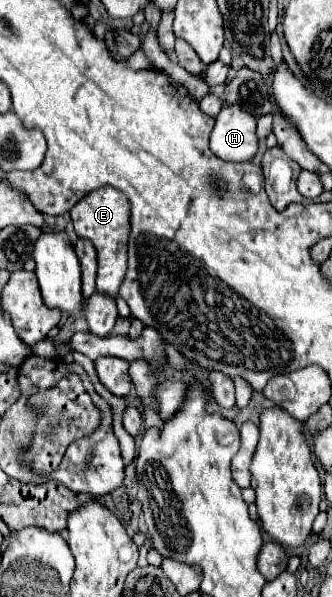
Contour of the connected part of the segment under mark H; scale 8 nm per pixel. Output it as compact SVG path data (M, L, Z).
M223 106L211 132L211 150L223 160L251 160L257 152L255 126L255 118L239 106Z

